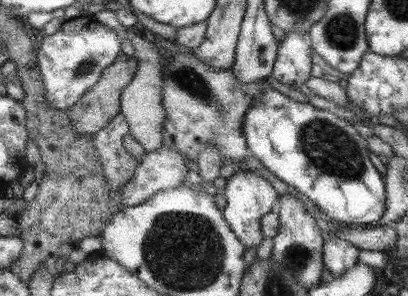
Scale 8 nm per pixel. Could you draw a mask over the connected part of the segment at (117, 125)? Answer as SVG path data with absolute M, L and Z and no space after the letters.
M121 113L113 118L105 129L95 134L94 149L96 150L96 155L99 157L99 161L101 161L101 165L103 165L103 173L105 173L107 181L109 181L107 189L111 191L111 195L113 195L113 191L121 189L123 185L126 185L133 178L139 164L142 162L126 150L124 141L129 129L130 123L125 118L125 115Z

